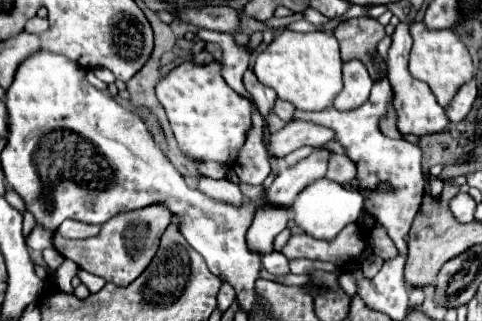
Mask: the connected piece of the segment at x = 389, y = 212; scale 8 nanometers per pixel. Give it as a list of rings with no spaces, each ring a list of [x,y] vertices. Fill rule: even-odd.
[[[382,80],[382,82],[374,84],[370,100],[366,104],[362,104],[360,108],[342,110],[342,112],[332,106],[320,110],[320,112],[296,110],[294,120],[306,120],[306,122],[320,124],[320,126],[326,126],[336,132],[336,136],[334,136],[336,142],[340,142],[344,146],[346,156],[356,164],[358,188],[366,188],[366,192],[370,190],[370,194],[372,194],[370,198],[364,198],[364,210],[374,214],[376,222],[388,230],[388,236],[394,240],[398,252],[408,254],[408,246],[406,246],[404,238],[422,204],[426,180],[424,180],[424,174],[420,168],[420,160],[422,160],[420,148],[416,144],[408,144],[404,140],[386,138],[378,130],[378,120],[384,116],[390,100],[392,100],[392,88],[390,88],[388,80]],[[378,184],[390,184],[390,192],[374,194],[374,188],[378,188]]]

